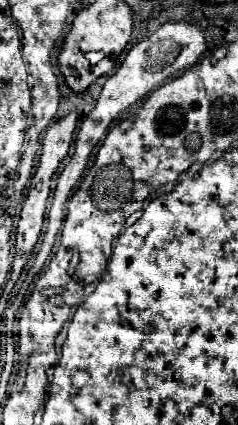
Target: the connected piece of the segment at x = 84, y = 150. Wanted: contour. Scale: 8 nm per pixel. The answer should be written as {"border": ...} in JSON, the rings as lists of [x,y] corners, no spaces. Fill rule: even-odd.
{"border":[[[167,22],[163,24],[157,32],[153,32],[149,38],[145,38],[143,42],[135,44],[129,54],[125,56],[125,60],[121,62],[121,66],[113,72],[113,76],[107,78],[101,94],[99,94],[99,100],[95,104],[95,108],[87,114],[87,118],[81,122],[81,128],[75,136],[75,154],[73,158],[69,160],[69,164],[65,166],[65,170],[61,172],[61,176],[57,178],[57,188],[55,188],[55,196],[53,196],[53,206],[49,210],[49,218],[47,218],[47,232],[43,236],[43,242],[41,242],[41,248],[35,256],[35,262],[33,262],[33,268],[29,270],[31,274],[39,274],[45,266],[45,260],[47,256],[51,254],[51,246],[55,242],[55,236],[63,224],[63,218],[65,218],[65,202],[67,198],[71,196],[71,190],[73,186],[79,182],[79,178],[85,174],[87,170],[87,164],[89,164],[89,158],[93,154],[93,148],[99,144],[99,140],[109,132],[113,120],[119,116],[119,112],[123,112],[125,108],[129,108],[131,104],[143,100],[149,92],[153,92],[155,88],[159,88],[161,84],[167,82],[167,78],[179,74],[181,70],[187,70],[191,68],[199,58],[201,54],[205,52],[205,36],[203,32],[193,26],[193,24],[187,24],[187,22]]]}

